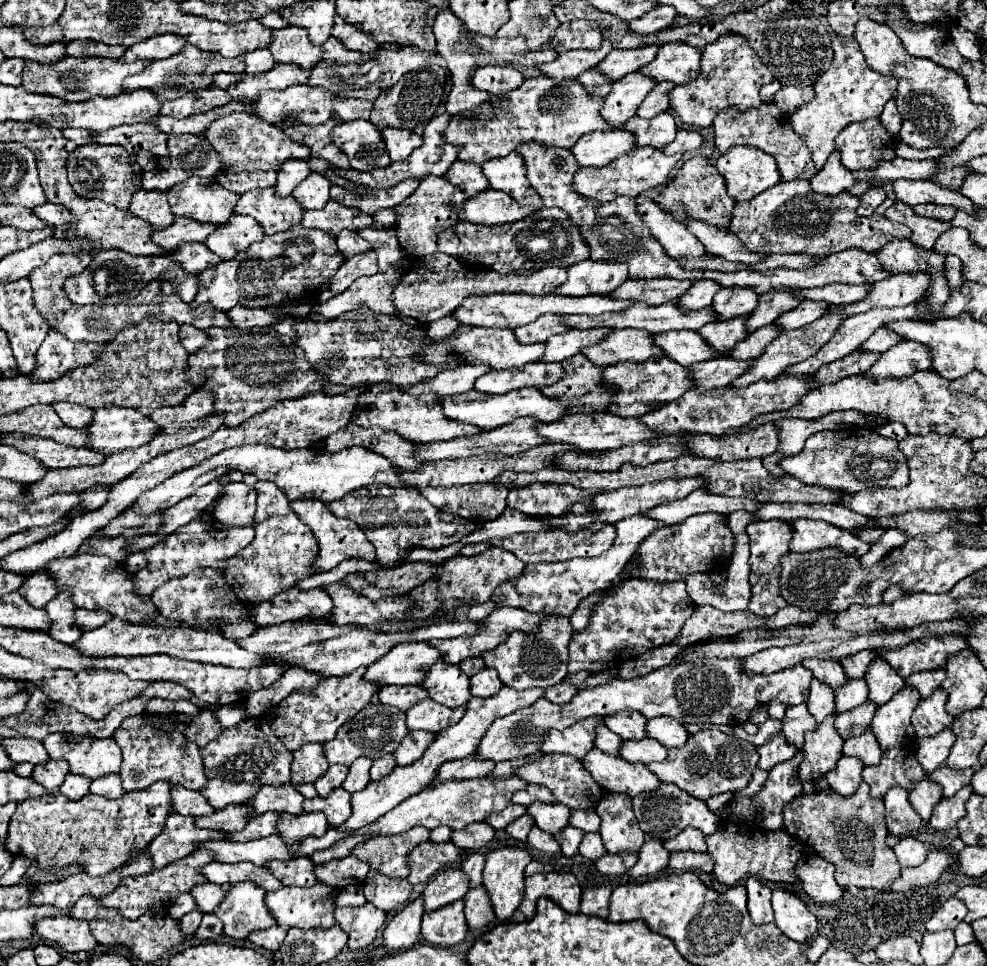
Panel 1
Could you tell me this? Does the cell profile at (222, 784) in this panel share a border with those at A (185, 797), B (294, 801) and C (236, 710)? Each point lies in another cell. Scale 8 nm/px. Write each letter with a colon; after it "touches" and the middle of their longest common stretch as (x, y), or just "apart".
A: touches (207, 800)
B: touches (268, 785)
C: touches (238, 722)

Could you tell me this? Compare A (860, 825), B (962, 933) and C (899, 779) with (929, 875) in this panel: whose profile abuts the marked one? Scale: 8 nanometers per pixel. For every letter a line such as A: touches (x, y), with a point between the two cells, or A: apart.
A: touches (895, 879)
B: apart
C: apart

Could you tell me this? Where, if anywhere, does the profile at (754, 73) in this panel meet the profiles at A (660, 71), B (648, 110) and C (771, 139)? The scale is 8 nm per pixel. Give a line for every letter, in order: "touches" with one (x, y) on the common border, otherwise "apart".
A: touches (698, 72)
B: touches (669, 95)
C: touches (736, 107)

